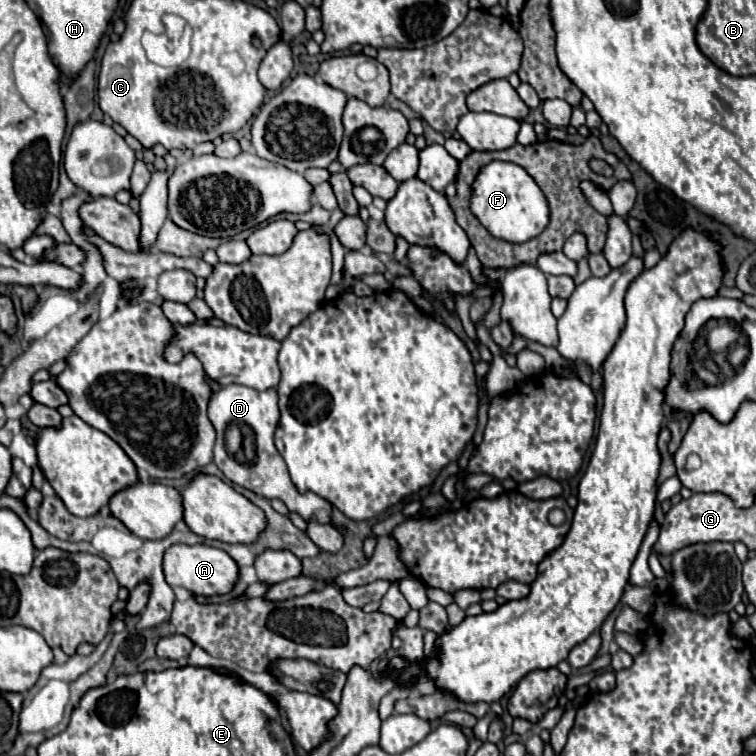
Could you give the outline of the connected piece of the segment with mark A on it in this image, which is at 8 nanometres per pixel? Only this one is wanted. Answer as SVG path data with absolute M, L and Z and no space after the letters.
M173 545L163 559L165 579L171 587L185 587L187 591L203 597L225 595L233 591L239 581L239 565L221 549L209 545Z

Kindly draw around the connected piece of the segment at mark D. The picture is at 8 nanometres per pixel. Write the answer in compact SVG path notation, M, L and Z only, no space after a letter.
M227 385L211 397L209 419L217 429L215 465L223 471L223 475L231 483L241 485L269 501L281 499L289 507L289 511L301 515L305 521L317 521L317 523L331 521L331 509L333 509L331 503L313 493L301 495L293 487L285 461L273 445L273 433L279 421L275 389L255 391L245 385Z

